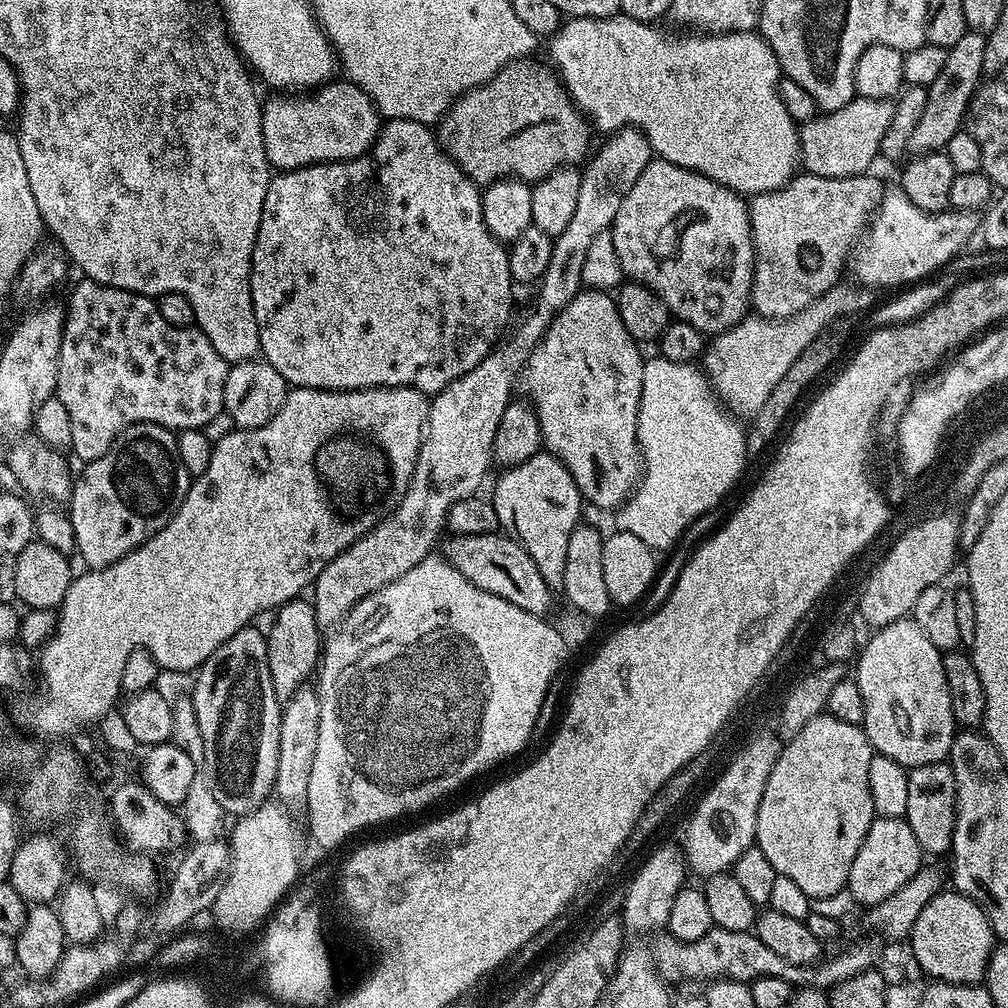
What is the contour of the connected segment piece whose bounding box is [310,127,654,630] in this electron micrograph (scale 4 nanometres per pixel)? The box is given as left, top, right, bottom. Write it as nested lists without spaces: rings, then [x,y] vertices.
[[[622,128],[605,140],[608,141],[597,152],[595,149],[587,157],[580,172],[578,203],[574,206],[573,217],[566,230],[551,241],[552,253],[538,284],[540,293],[536,296],[536,305],[521,318],[516,333],[508,341],[497,343],[474,370],[462,374],[462,378],[450,382],[450,386],[431,397],[418,462],[399,506],[318,574],[310,589],[310,603],[322,630],[335,629],[359,600],[382,590],[382,586],[402,578],[406,570],[414,570],[418,562],[429,559],[440,531],[445,531],[450,506],[481,491],[480,483],[488,467],[494,464],[494,434],[498,431],[498,422],[502,422],[506,406],[513,399],[512,388],[514,392],[520,369],[544,337],[553,315],[581,292],[586,249],[598,234],[611,229],[618,206],[622,206],[622,198],[630,194],[630,186],[638,182],[642,170],[646,170],[654,158],[650,142],[637,128]]]

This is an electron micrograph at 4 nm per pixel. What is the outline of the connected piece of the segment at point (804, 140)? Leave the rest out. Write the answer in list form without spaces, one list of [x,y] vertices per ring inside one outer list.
[[[856,96],[838,110],[803,121],[799,125],[801,165],[813,176],[846,178],[865,175],[880,156],[882,136],[890,126],[892,107],[887,100]]]

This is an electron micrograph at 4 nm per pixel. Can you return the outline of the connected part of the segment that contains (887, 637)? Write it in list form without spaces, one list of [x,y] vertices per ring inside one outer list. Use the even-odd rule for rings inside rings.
[[[912,618],[877,628],[871,635],[868,645],[859,649],[854,679],[858,690],[862,690],[862,706],[866,706],[862,727],[873,749],[881,756],[894,758],[894,762],[907,769],[947,761],[958,725],[950,710],[950,690],[946,686],[944,657],[940,649],[922,634]]]

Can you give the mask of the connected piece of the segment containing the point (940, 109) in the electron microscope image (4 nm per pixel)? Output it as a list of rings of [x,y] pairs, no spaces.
[[[970,30],[962,34],[962,38],[958,38],[958,42],[954,42],[954,46],[948,49],[946,66],[942,66],[942,74],[938,74],[938,78],[927,87],[926,114],[922,114],[922,122],[918,122],[918,127],[914,129],[914,135],[908,143],[913,153],[923,154],[947,149],[950,138],[954,138],[954,134],[965,127],[972,98],[981,87],[982,77],[985,75],[983,58],[986,44],[985,33]]]

